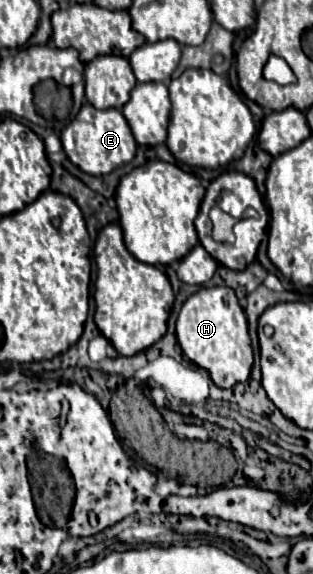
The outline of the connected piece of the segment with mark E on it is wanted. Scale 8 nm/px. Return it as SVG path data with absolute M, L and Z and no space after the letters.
M85 103L77 117L63 129L61 143L71 163L89 175L107 175L115 167L129 163L137 151L135 137L123 113L119 109L95 109L89 103Z

